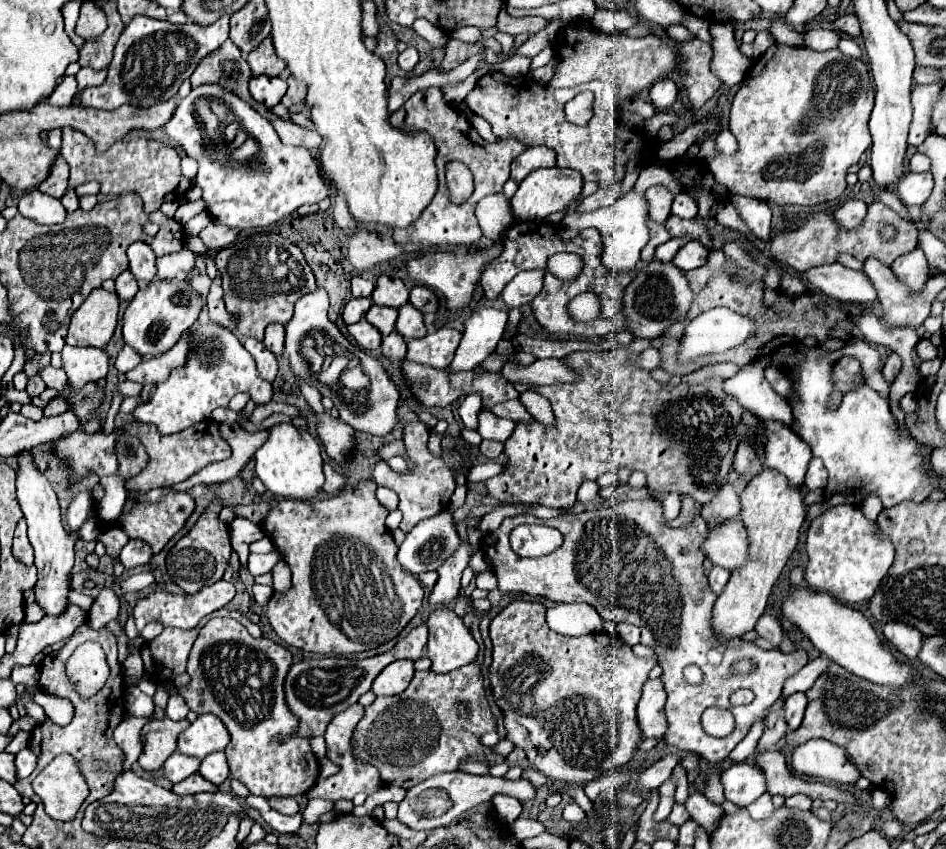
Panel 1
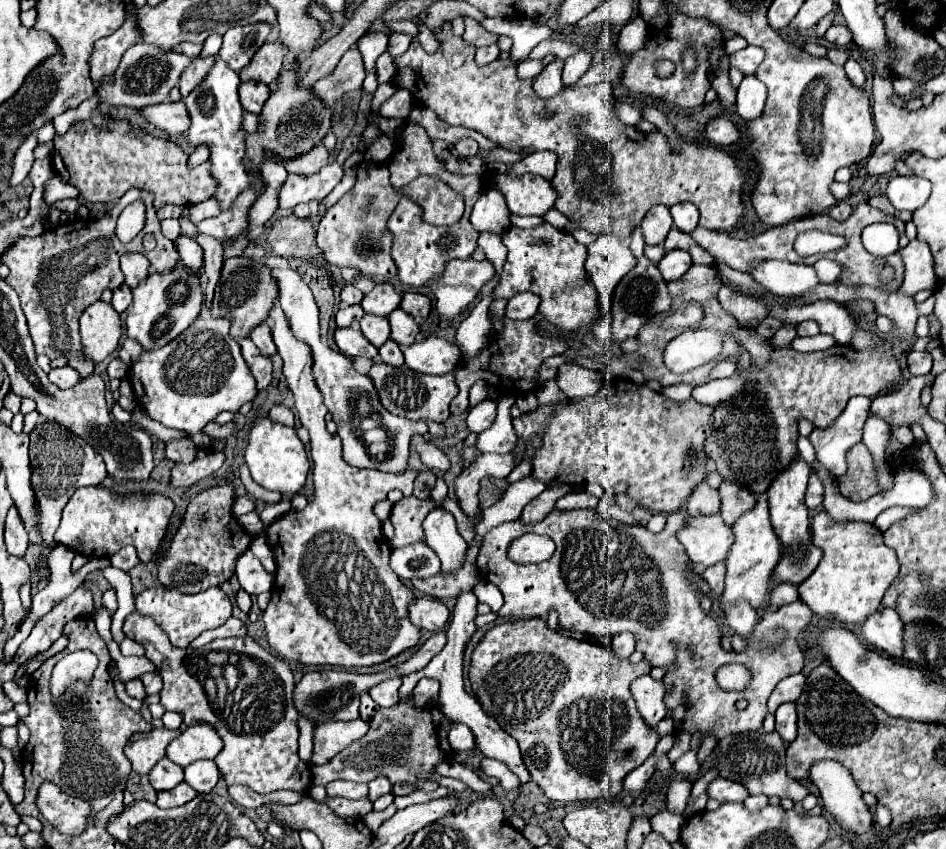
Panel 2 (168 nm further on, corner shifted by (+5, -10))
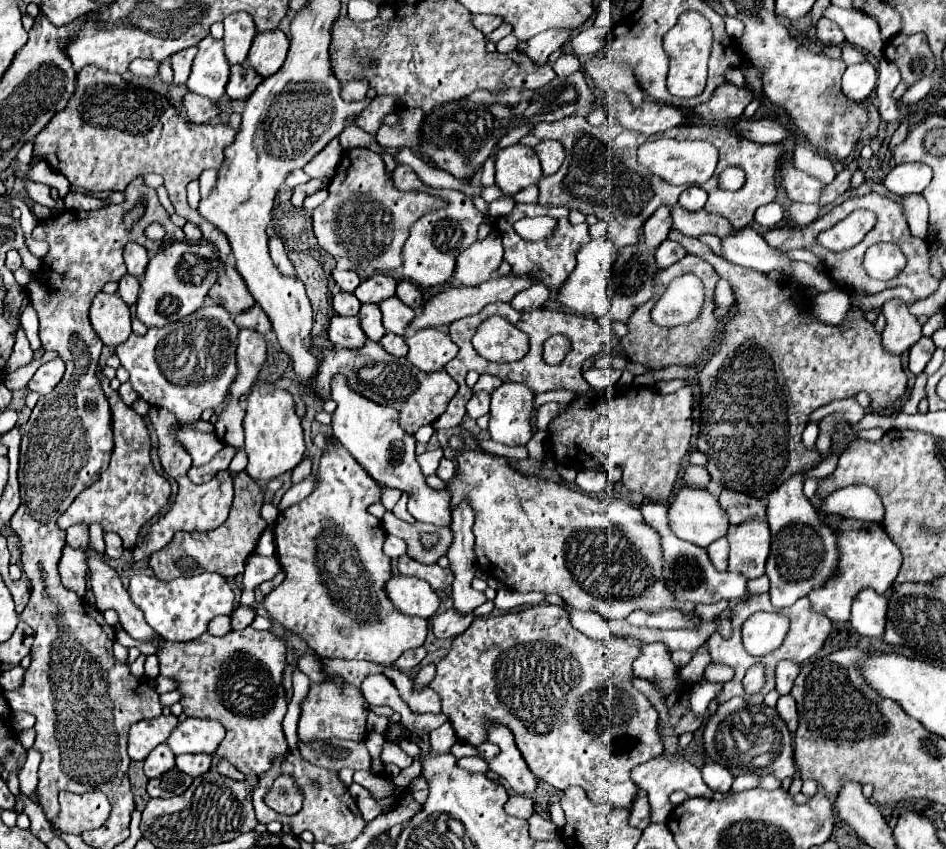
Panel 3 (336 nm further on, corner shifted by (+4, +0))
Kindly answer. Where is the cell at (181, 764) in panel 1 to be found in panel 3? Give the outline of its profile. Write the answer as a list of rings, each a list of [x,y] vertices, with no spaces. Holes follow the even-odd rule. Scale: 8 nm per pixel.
[[[159,744],[151,754],[143,760],[143,772],[147,778],[159,778],[163,772],[175,766],[175,754],[167,744]]]

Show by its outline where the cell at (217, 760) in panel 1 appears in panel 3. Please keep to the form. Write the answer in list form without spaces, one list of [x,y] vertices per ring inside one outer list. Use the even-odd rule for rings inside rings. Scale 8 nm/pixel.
[[[181,754],[175,758],[175,766],[181,772],[195,778],[205,774],[211,768],[211,756],[209,754]]]

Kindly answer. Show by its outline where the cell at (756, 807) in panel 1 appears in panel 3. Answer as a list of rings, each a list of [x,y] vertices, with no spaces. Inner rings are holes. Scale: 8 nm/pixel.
[[[743,774],[743,776],[735,776],[733,778],[733,792],[743,792],[749,788],[755,788],[759,782],[759,778],[755,774]]]

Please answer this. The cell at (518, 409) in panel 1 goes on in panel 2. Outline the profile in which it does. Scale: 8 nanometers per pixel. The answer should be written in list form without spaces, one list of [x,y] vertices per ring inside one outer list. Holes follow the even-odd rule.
[[[484,400],[468,412],[466,426],[470,432],[480,434],[482,430],[490,428],[490,424],[494,424],[494,416],[496,416],[496,400]]]

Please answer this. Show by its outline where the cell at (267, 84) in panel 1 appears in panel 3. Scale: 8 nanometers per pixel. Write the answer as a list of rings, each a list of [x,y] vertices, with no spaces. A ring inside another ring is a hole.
[[[247,62],[231,66],[231,74],[227,82],[227,96],[231,100],[247,100],[259,84],[261,84],[261,76],[255,74],[255,70],[247,66]]]

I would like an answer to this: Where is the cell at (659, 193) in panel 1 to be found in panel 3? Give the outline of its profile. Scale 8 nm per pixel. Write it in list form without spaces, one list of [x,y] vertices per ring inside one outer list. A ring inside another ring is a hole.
[[[661,206],[659,210],[653,212],[653,216],[643,226],[643,236],[645,236],[647,250],[653,252],[667,238],[669,230],[671,230],[671,208]]]

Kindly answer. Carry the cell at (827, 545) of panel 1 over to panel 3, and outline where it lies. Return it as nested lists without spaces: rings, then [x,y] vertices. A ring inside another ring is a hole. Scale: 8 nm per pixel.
[[[837,518],[835,522],[837,524],[833,528],[839,538],[839,550],[841,550],[839,572],[823,588],[813,590],[807,598],[815,612],[825,614],[833,622],[847,622],[851,602],[859,590],[873,588],[875,592],[885,594],[891,588],[891,584],[897,578],[897,570],[901,566],[901,552],[891,542],[891,538],[887,536],[881,524],[853,520],[853,518]]]

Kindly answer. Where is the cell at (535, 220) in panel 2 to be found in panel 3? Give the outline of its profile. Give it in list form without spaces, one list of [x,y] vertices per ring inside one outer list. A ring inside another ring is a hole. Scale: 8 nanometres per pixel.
[[[501,196],[501,198],[488,204],[488,214],[494,218],[500,218],[509,214],[515,206],[515,201],[509,196]]]

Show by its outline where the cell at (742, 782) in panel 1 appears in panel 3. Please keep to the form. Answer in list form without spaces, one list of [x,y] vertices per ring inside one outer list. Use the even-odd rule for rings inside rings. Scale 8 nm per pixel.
[[[707,762],[703,766],[703,780],[713,792],[729,792],[733,776],[729,774],[727,768],[723,768],[717,762]]]

